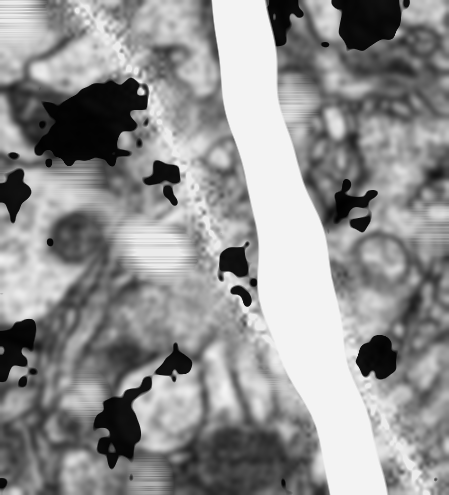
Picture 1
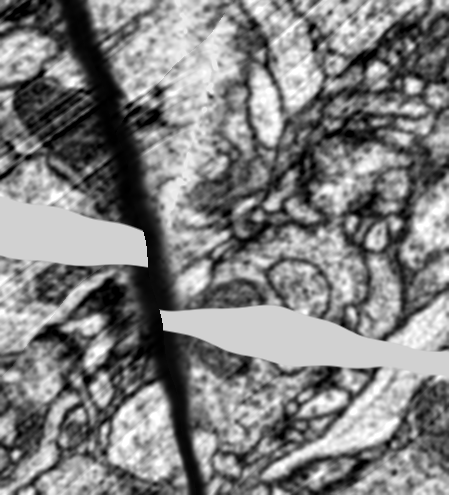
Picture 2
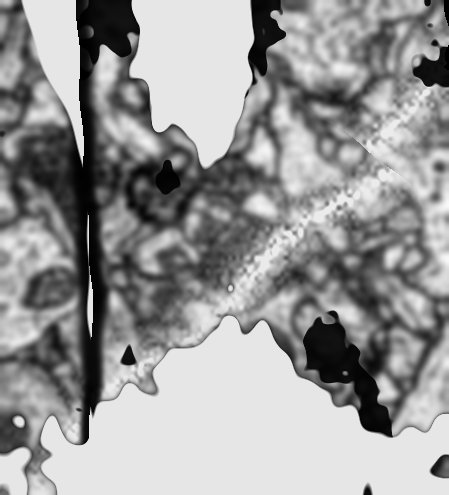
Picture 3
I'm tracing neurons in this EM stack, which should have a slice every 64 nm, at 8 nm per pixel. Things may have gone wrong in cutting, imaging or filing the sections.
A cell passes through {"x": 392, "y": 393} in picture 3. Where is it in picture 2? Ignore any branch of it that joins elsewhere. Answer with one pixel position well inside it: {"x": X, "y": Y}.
{"x": 330, "y": 399}

